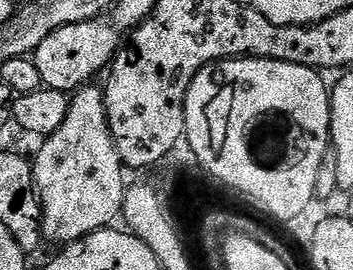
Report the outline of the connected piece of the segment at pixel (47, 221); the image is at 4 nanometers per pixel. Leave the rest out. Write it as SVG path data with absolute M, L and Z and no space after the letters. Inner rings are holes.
M91 83L82 86L81 89L77 90L70 97L70 106L68 107L68 115L64 119L64 123L60 123L60 127L56 127L54 133L49 134L45 138L46 141L38 149L38 154L33 154L32 164L34 166L34 186L38 189L38 198L42 204L42 236L47 242L50 241L54 247L65 247L73 243L74 241L79 241L81 237L87 237L89 233L95 233L101 229L113 226L114 221L123 216L122 204L126 202L126 190L128 188L128 180L126 181L127 174L124 172L124 166L120 155L116 151L116 143L112 139L112 131L110 130L110 124L108 123L108 111L106 110L106 94L101 88L97 89L97 84Z

